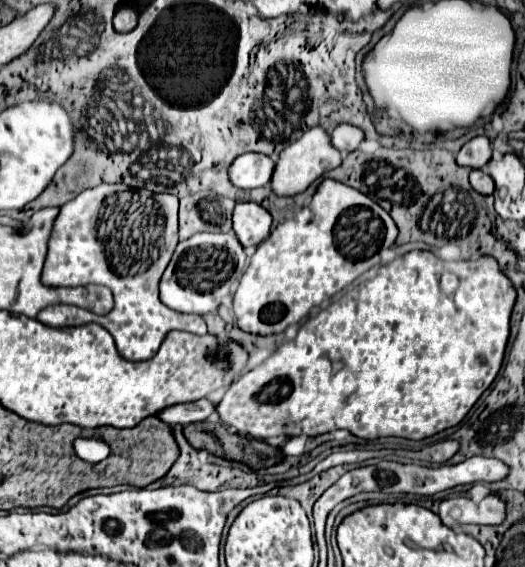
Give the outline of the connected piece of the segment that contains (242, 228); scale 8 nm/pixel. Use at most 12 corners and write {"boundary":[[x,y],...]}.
{"boundary":[[239,203],[233,229],[245,247],[259,245],[271,215],[257,203]]}

